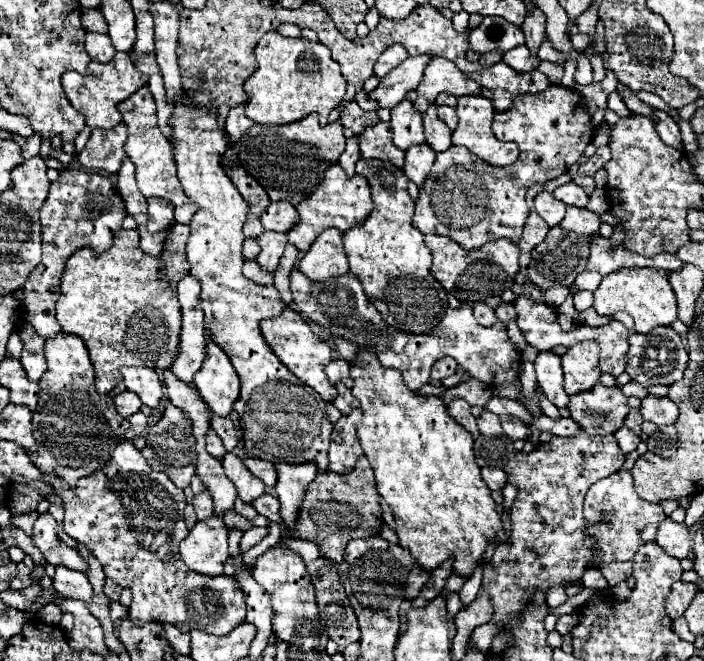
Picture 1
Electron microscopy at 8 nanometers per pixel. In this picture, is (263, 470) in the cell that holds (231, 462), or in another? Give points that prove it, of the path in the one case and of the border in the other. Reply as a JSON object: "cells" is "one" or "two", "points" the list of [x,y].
{"cells":"two","points":[[243,459],[246,469],[254,477],[261,479],[261,482],[264,482],[265,488],[268,491]]}

